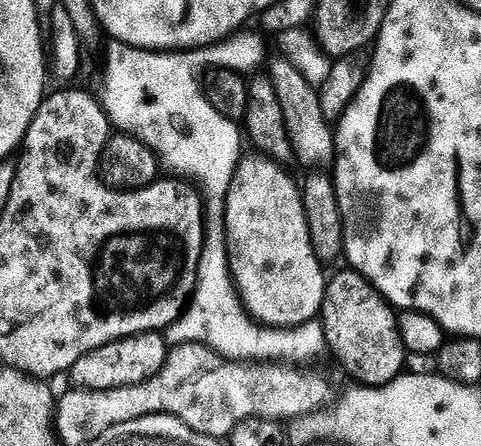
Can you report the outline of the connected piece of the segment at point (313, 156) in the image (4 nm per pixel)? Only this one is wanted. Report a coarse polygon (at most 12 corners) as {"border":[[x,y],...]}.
{"border":[[287,56],[269,60],[297,162],[335,158],[319,90]]}

